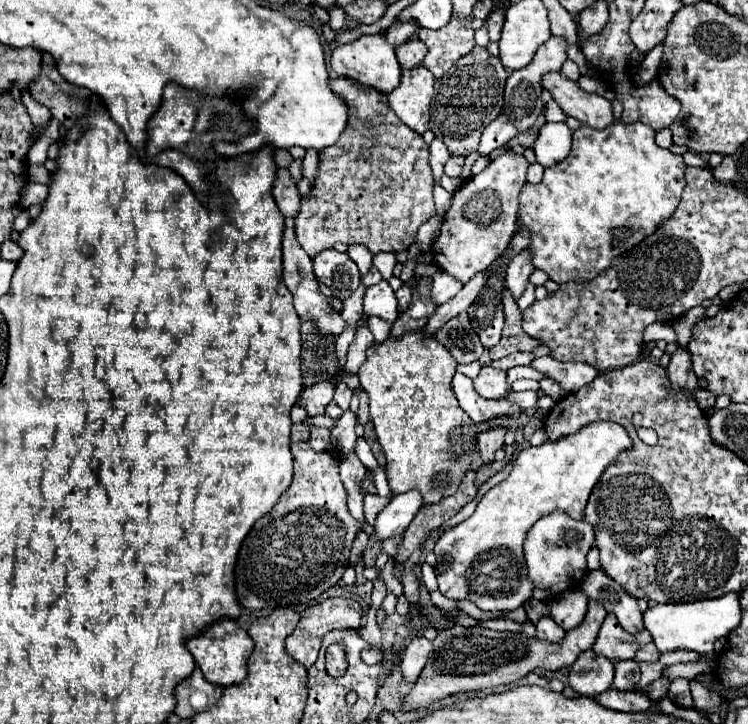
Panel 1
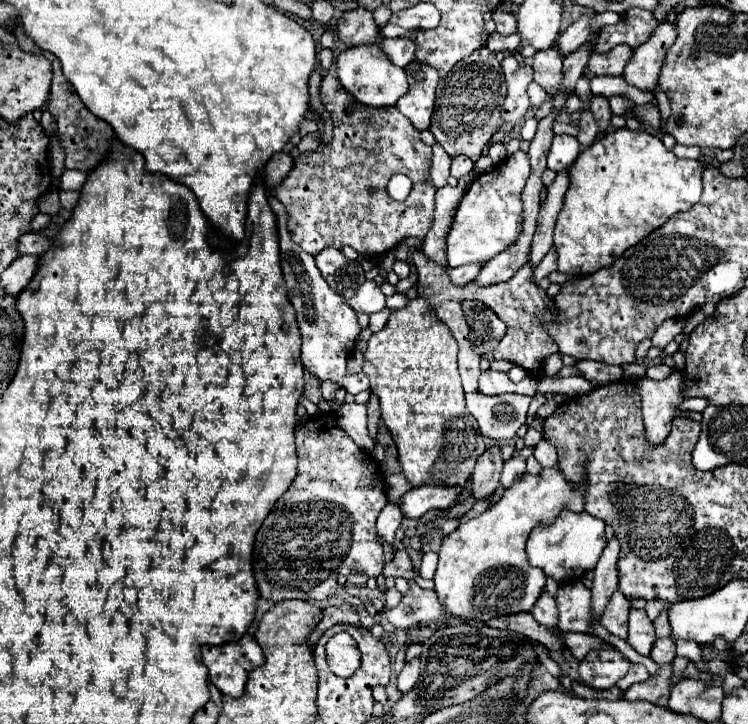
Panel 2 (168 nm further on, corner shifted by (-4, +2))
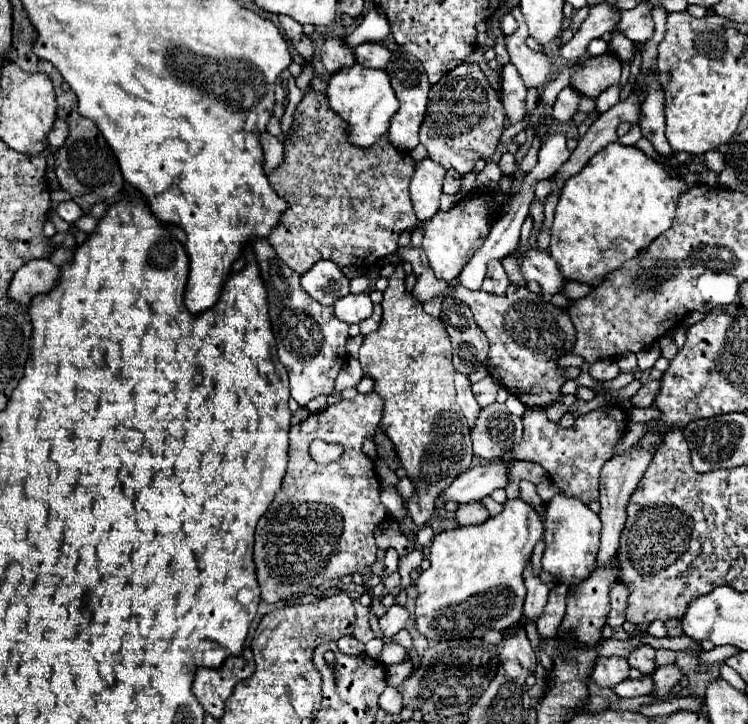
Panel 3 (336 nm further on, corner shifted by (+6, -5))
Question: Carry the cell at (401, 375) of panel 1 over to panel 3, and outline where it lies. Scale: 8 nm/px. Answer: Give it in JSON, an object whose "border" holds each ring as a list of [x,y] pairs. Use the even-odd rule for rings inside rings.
{"border":[[[398,265],[384,291],[382,323],[378,331],[364,337],[358,361],[364,375],[372,377],[374,391],[384,401],[382,429],[394,443],[406,477],[414,485],[414,497],[408,499],[406,509],[414,523],[422,527],[432,517],[436,497],[472,463],[474,453],[470,427],[452,409],[456,391],[448,333],[444,323],[424,313],[422,303],[406,291],[404,277],[404,269]]]}

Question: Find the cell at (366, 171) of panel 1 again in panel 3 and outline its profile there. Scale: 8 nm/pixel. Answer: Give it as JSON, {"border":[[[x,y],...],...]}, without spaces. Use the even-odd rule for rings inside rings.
{"border":[[[314,89],[306,91],[294,113],[292,129],[284,145],[284,161],[268,175],[276,195],[280,195],[290,205],[280,215],[278,225],[270,231],[270,245],[274,247],[278,257],[300,275],[306,273],[320,259],[334,261],[338,267],[366,267],[380,257],[396,253],[398,237],[404,231],[412,231],[420,225],[408,195],[414,167],[416,161],[410,157],[410,153],[394,147],[388,135],[382,135],[382,139],[374,143],[374,147],[364,149],[350,145],[346,123],[342,123],[342,119],[338,119],[338,115],[330,111],[326,93],[318,93]]]}

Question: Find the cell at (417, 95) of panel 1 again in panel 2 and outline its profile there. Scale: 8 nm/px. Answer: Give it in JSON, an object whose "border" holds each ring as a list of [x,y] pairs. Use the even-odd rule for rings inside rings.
{"border":[[[412,60],[404,70],[410,90],[398,100],[396,108],[414,124],[416,130],[428,130],[434,112],[434,90],[438,86],[438,72],[418,60]]]}

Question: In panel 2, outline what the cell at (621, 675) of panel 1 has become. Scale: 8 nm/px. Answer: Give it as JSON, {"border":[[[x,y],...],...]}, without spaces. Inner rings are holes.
{"border":[[[632,664],[630,670],[628,670],[628,674],[626,674],[624,678],[620,678],[620,680],[616,682],[616,686],[624,692],[624,690],[628,690],[632,684],[636,684],[636,682],[646,682],[648,678],[650,678],[650,674],[648,674],[646,666],[642,666],[642,664]]]}

